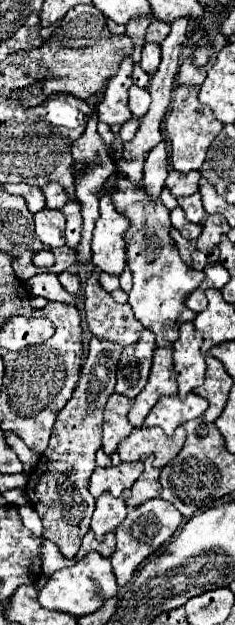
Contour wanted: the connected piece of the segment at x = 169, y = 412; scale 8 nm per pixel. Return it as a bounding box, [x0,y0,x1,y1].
[146,393,208,437]

